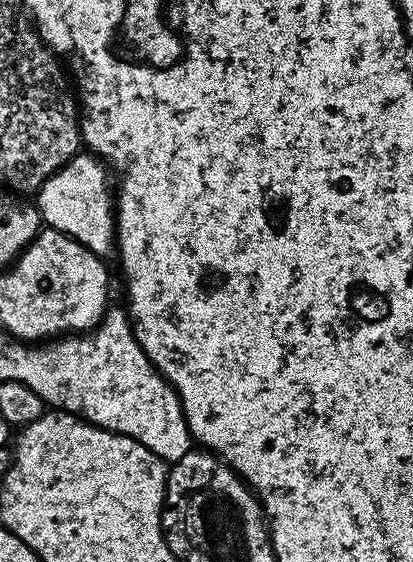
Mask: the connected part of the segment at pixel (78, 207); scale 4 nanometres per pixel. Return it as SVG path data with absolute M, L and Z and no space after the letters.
M89 152L75 154L71 162L64 164L37 190L36 198L38 213L49 229L75 238L84 244L84 248L99 256L106 256L109 250L111 253L115 249L116 202L112 197L112 178L107 167L95 155Z

